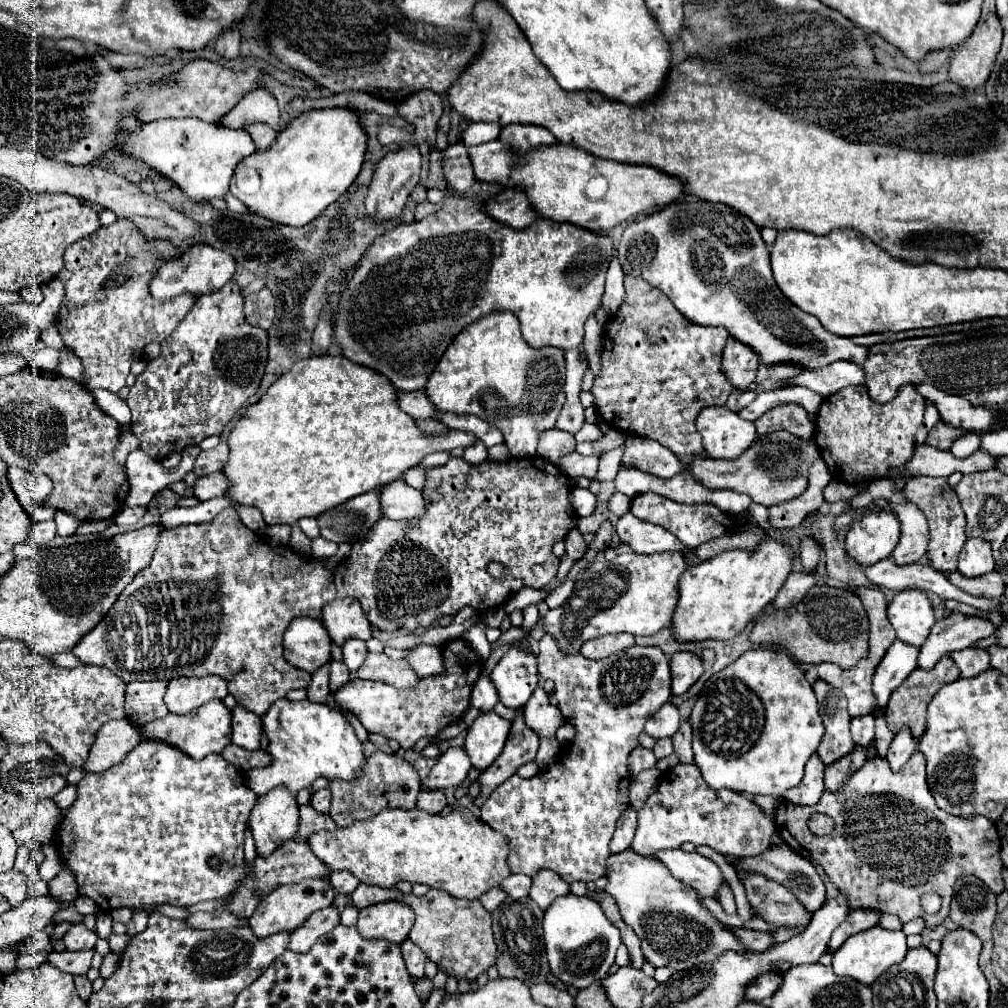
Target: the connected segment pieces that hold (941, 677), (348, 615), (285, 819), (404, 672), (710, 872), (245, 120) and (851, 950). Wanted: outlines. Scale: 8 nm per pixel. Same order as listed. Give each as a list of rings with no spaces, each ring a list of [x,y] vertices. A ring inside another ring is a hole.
[[[944,655],[936,667],[932,669],[914,669],[908,679],[902,683],[902,687],[898,687],[898,691],[894,691],[890,695],[890,701],[888,701],[888,707],[886,707],[886,721],[888,721],[888,729],[892,733],[898,733],[902,729],[902,725],[908,725],[914,739],[920,743],[920,739],[924,737],[924,731],[926,731],[926,707],[930,703],[930,699],[938,693],[938,689],[950,681],[956,681],[960,677],[960,671],[958,667],[952,663],[952,659],[948,655]]]
[[[334,599],[322,609],[322,623],[332,641],[342,645],[342,639],[372,639],[372,625],[366,619],[358,599]]]
[[[276,787],[274,791],[256,799],[250,811],[248,827],[256,841],[260,855],[270,855],[282,841],[292,839],[298,831],[298,803],[288,787]]]
[[[366,653],[362,667],[354,673],[358,679],[372,679],[394,683],[396,687],[410,687],[418,681],[414,671],[410,671],[404,659],[390,659],[384,653]]]
[[[664,849],[656,851],[652,855],[656,861],[660,861],[674,879],[682,881],[684,885],[690,885],[700,897],[716,897],[718,887],[724,881],[720,869],[710,859],[698,855],[698,853],[686,853],[682,849]]]
[[[256,89],[256,91],[248,93],[242,99],[242,103],[238,103],[228,115],[224,115],[220,122],[224,127],[236,130],[246,130],[250,125],[256,125],[256,123],[266,123],[276,133],[282,131],[282,127],[286,125],[280,117],[276,99],[266,89]]]
[[[880,925],[876,927],[870,927],[866,931],[860,931],[856,935],[852,935],[836,953],[834,953],[834,961],[832,961],[832,967],[834,967],[834,973],[836,975],[846,975],[846,977],[852,977],[860,983],[866,983],[866,985],[872,985],[878,975],[882,975],[882,971],[890,969],[892,965],[900,963],[906,955],[908,947],[906,947],[906,935],[902,931],[888,931]]]

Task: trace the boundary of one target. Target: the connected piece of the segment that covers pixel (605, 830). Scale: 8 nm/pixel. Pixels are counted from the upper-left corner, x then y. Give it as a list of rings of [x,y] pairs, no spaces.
[[[544,635],[540,639],[538,659],[542,679],[552,679],[556,683],[558,707],[564,719],[574,725],[576,739],[560,751],[558,761],[548,771],[538,773],[530,779],[512,775],[502,785],[498,785],[484,801],[480,819],[492,829],[506,835],[510,845],[506,863],[512,873],[534,875],[540,869],[552,869],[566,883],[596,881],[598,877],[606,877],[606,861],[612,855],[610,839],[616,829],[618,817],[628,807],[628,753],[638,745],[638,735],[642,733],[646,719],[654,715],[666,701],[670,701],[672,695],[668,659],[660,647],[632,645],[606,659],[590,661],[580,653],[564,655],[564,651],[550,635]]]

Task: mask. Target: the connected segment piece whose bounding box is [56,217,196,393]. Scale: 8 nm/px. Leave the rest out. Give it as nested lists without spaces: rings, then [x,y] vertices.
[[[118,217],[112,225],[72,243],[66,249],[64,267],[58,273],[66,295],[56,325],[66,347],[82,359],[88,389],[96,387],[118,393],[126,383],[130,365],[142,357],[142,349],[148,343],[168,339],[196,301],[192,293],[172,299],[154,299],[150,295],[154,263],[178,259],[182,253],[172,241],[144,237],[144,261],[138,261],[138,237],[142,237],[142,231],[132,221]]]

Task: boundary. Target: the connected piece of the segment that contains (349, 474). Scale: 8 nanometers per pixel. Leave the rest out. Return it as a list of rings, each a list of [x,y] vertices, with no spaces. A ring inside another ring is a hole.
[[[312,355],[312,357],[304,357],[300,361],[296,361],[292,365],[292,369],[288,373],[284,373],[280,379],[276,379],[276,383],[270,385],[270,389],[264,393],[264,397],[258,403],[248,405],[244,417],[236,423],[236,427],[230,433],[228,439],[228,447],[230,447],[230,459],[224,467],[224,475],[230,479],[230,491],[228,497],[236,503],[242,505],[252,505],[256,509],[262,511],[264,521],[268,525],[274,523],[296,523],[302,517],[316,517],[322,511],[328,511],[332,507],[336,507],[338,503],[344,503],[346,499],[352,499],[356,495],[362,495],[366,491],[372,491],[376,487],[382,487],[386,483],[392,483],[394,479],[400,479],[408,469],[414,469],[420,465],[420,461],[434,453],[434,451],[452,451],[456,447],[466,449],[472,441],[476,441],[474,435],[464,433],[464,431],[448,431],[448,433],[440,433],[440,435],[432,435],[432,433],[424,433],[418,425],[416,419],[412,419],[408,413],[404,413],[400,409],[400,399],[398,399],[398,391],[396,387],[390,383],[390,379],[386,379],[382,373],[372,371],[368,367],[362,367],[358,363],[352,363],[350,359],[344,359],[340,355]]]

